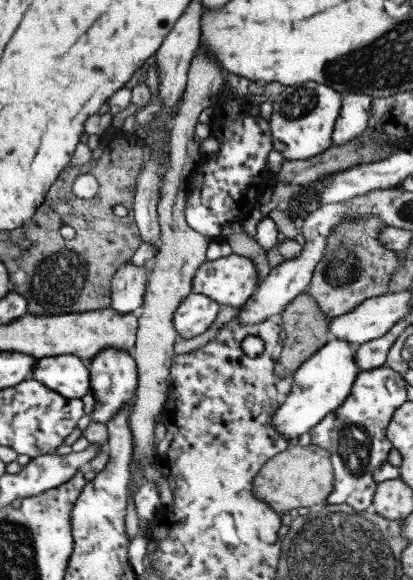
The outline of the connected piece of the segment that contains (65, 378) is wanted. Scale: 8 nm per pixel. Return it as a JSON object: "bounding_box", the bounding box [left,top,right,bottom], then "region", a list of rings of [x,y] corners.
{"bounding_box":[31,355,91,399],"region":[[[77,355],[39,359],[31,378],[68,399],[82,399],[91,391],[89,366]]]}

